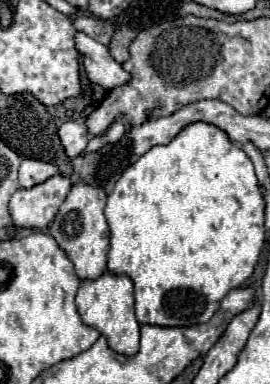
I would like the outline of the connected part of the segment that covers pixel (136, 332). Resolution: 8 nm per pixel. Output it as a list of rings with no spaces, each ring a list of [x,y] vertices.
[[[106,271],[102,277],[94,281],[82,281],[76,295],[76,307],[82,323],[88,327],[94,327],[102,337],[106,337],[108,347],[114,353],[120,353],[126,357],[136,353],[136,349],[140,347],[140,325],[136,321],[132,281],[128,277],[116,277]]]

